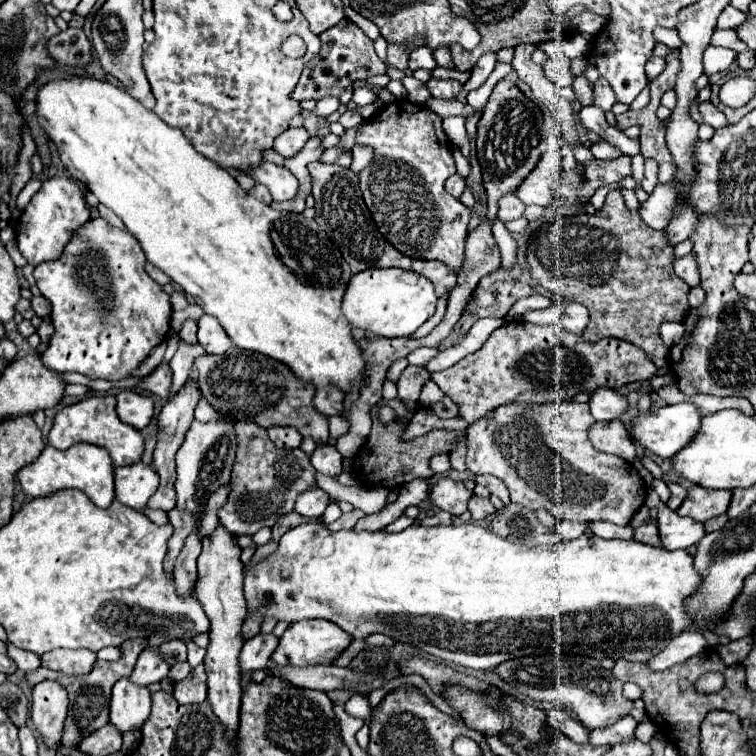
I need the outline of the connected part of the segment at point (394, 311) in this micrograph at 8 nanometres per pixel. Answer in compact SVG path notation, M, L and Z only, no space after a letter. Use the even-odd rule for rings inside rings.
M374 268L364 270L352 278L342 302L342 314L346 320L360 330L376 336L410 336L436 312L436 292L428 278L400 270L400 268Z

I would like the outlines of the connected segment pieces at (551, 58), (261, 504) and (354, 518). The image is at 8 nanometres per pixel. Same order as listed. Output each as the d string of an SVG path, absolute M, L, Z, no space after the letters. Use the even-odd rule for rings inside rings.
M551 40L538 45L538 48L548 54L548 64L544 66L548 78L558 86L570 86L574 80L574 74L570 72L570 58L562 50L561 40Z
M236 422L238 458L234 462L230 478L230 494L226 504L218 510L218 518L232 534L252 536L264 526L274 526L276 520L294 510L298 494L316 488L316 470L310 466L310 456L300 448L282 450L276 448L266 430L254 422Z
M352 510L352 512L348 512L348 514L342 514L336 522L328 524L328 530L336 532L336 530L342 530L342 528L354 528L354 524L358 522L358 518L362 518L362 516L364 516L364 514L362 514L360 510Z

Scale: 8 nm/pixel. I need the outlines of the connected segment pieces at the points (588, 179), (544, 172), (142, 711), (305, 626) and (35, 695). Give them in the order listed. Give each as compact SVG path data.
M620 156L616 160L592 160L584 164L584 180L578 186L578 202L588 202L600 186L618 184L622 178L630 176L630 158Z
M544 154L536 168L524 178L524 182L516 188L516 196L524 204L538 204L548 206L554 194L558 192L558 178L560 178L560 154Z
M126 678L116 682L110 700L110 724L118 732L142 728L150 716L150 690L144 686L132 686Z
M304 620L290 624L282 638L278 640L278 648L272 654L272 660L280 666L292 664L292 666L312 666L312 664L332 664L334 658L338 658L352 642L352 636L348 636L344 630L340 630L336 624L328 620Z
M40 682L32 690L30 718L48 748L60 746L60 736L68 712L68 692L58 682Z

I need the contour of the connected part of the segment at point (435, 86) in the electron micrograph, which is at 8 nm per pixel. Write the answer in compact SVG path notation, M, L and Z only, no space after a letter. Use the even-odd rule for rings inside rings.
M430 78L430 80L426 82L426 88L428 88L430 96L454 100L456 94L462 90L462 84L456 82L456 80L436 80L436 78Z

